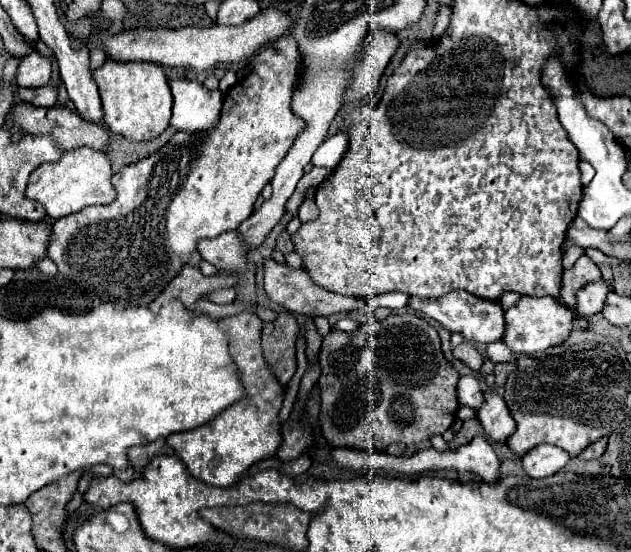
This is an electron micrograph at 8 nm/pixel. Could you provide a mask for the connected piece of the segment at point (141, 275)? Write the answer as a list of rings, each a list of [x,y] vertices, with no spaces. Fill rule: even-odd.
[[[284,35],[256,53],[250,75],[228,89],[216,129],[206,131],[204,135],[176,131],[160,151],[130,163],[112,175],[112,185],[116,189],[112,205],[84,207],[54,223],[48,257],[56,261],[58,271],[68,279],[86,285],[88,291],[94,287],[92,291],[102,303],[116,303],[116,307],[146,307],[152,303],[180,273],[182,263],[198,265],[200,253],[196,241],[200,237],[218,237],[224,231],[232,231],[254,211],[260,191],[270,183],[280,159],[284,159],[296,141],[296,135],[304,131],[304,119],[296,119],[290,107],[296,79],[300,79],[300,49],[292,35]]]

